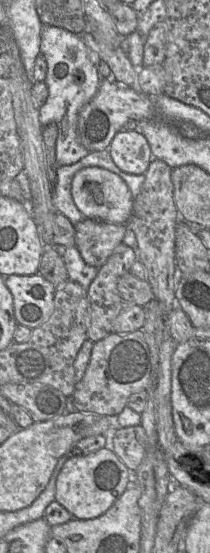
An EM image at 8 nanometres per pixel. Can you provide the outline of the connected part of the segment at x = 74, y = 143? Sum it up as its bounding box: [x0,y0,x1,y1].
[39,26,100,165]

